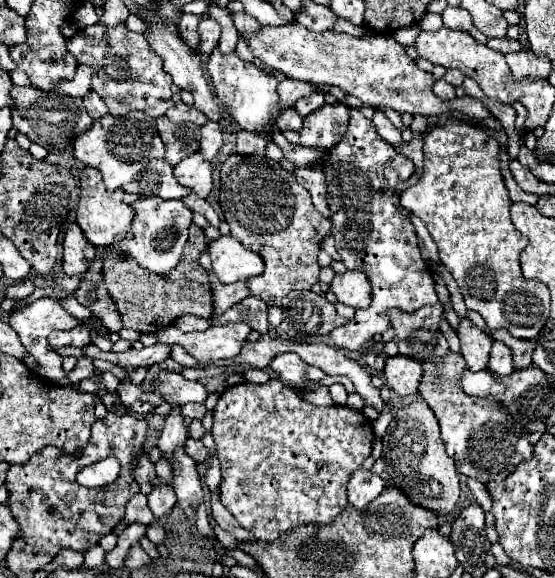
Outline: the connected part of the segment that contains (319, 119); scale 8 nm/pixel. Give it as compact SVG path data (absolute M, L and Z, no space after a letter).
M342 102L324 104L322 108L304 118L304 126L300 130L300 144L332 148L340 142L346 128L348 108Z

